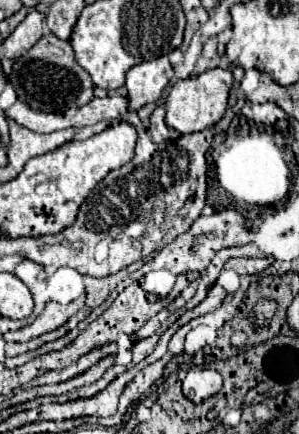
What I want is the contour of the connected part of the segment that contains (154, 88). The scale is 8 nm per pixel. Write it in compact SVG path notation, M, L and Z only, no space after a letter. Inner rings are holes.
M166 55L140 63L140 65L134 65L126 75L130 107L134 111L138 111L146 103L158 101L172 75L174 75L174 71L172 71L172 65Z

